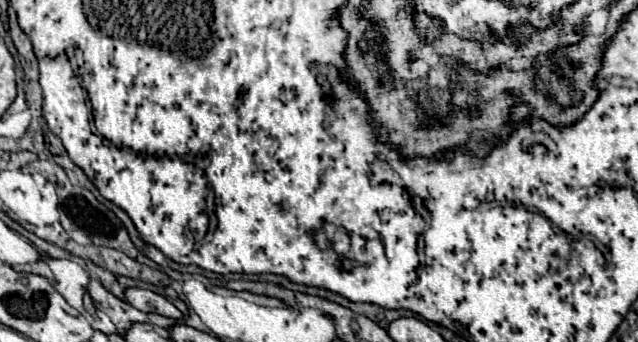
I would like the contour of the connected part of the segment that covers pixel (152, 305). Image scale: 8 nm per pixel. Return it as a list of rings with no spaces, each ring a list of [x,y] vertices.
[[[126,288],[124,294],[126,294],[126,302],[130,302],[134,308],[142,312],[154,312],[154,314],[168,316],[174,320],[182,318],[182,312],[172,302],[168,302],[164,296],[156,292],[150,292],[144,288]]]

